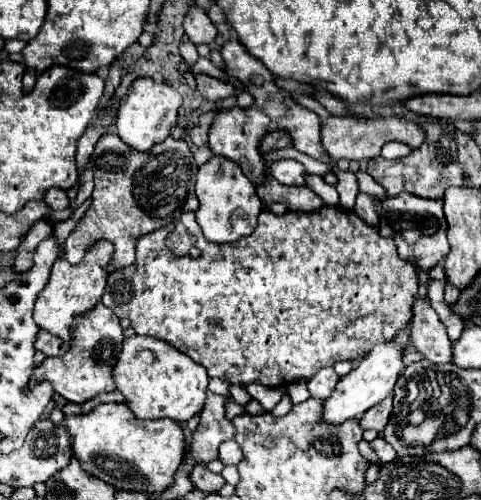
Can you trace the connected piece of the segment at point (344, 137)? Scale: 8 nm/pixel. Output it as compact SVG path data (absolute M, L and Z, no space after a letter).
M331 116L321 128L321 144L327 156L331 156L331 160L335 162L343 158L355 160L355 162L377 158L381 154L381 146L391 140L399 140L399 142L409 144L411 148L417 148L423 142L423 130L417 124L411 124L403 118L375 118L375 120L363 122L363 120L339 118L339 116Z

